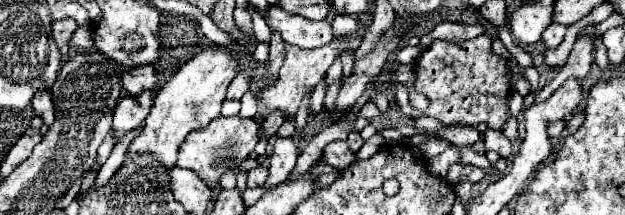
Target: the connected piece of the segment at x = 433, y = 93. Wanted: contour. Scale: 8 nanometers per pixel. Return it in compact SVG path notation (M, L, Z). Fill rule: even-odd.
M481 34L473 40L451 42L437 40L415 62L415 90L429 100L429 108L421 114L431 116L447 126L485 122L493 130L501 130L509 110L509 76L507 60L491 52L491 38Z

